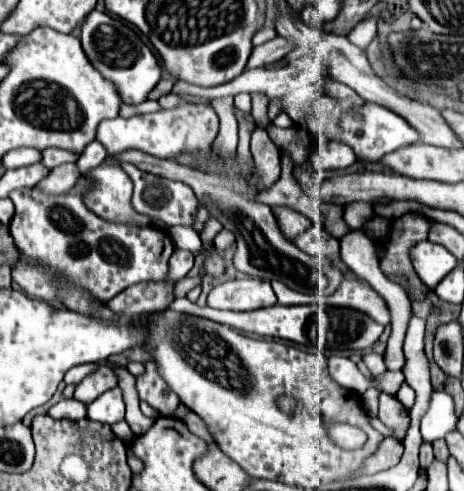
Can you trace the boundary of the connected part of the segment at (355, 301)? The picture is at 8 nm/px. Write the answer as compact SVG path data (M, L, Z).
M344 277L338 291L326 299L328 299L328 305L348 307L348 309L356 309L360 313L366 313L368 317L372 317L380 325L390 323L390 311L388 311L386 301L372 287L368 287L362 281L352 281L352 279Z

